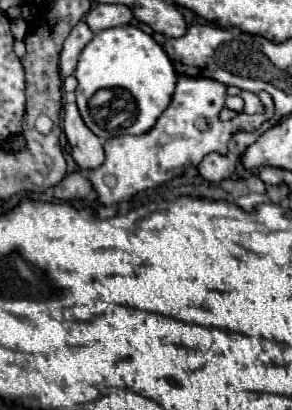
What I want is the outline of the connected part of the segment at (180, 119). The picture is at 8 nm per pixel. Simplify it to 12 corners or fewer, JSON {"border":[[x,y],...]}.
{"border":[[179,77],[151,131],[105,141],[87,179],[105,207],[167,183],[237,129],[275,113],[219,121],[225,85]]}

